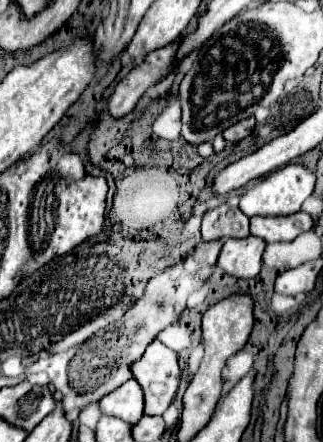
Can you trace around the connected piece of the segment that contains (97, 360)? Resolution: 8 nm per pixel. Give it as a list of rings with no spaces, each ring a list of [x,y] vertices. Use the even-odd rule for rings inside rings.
[[[199,240],[195,250],[181,262],[181,270],[177,270],[177,278],[173,276],[175,272],[165,270],[163,276],[159,278],[163,280],[163,286],[157,284],[157,294],[145,292],[143,298],[123,314],[115,330],[99,330],[81,346],[52,354],[47,358],[45,368],[43,368],[43,362],[39,362],[39,370],[45,370],[51,376],[53,386],[63,394],[63,406],[67,414],[75,412],[77,408],[89,402],[103,398],[105,394],[119,388],[123,382],[127,382],[133,376],[131,364],[143,356],[143,350],[157,338],[161,330],[165,330],[167,326],[175,324],[181,318],[181,310],[175,310],[173,304],[187,306],[187,298],[211,278],[211,272],[213,272],[213,266],[217,264],[217,256],[223,242],[225,240],[215,240],[215,242]]]

